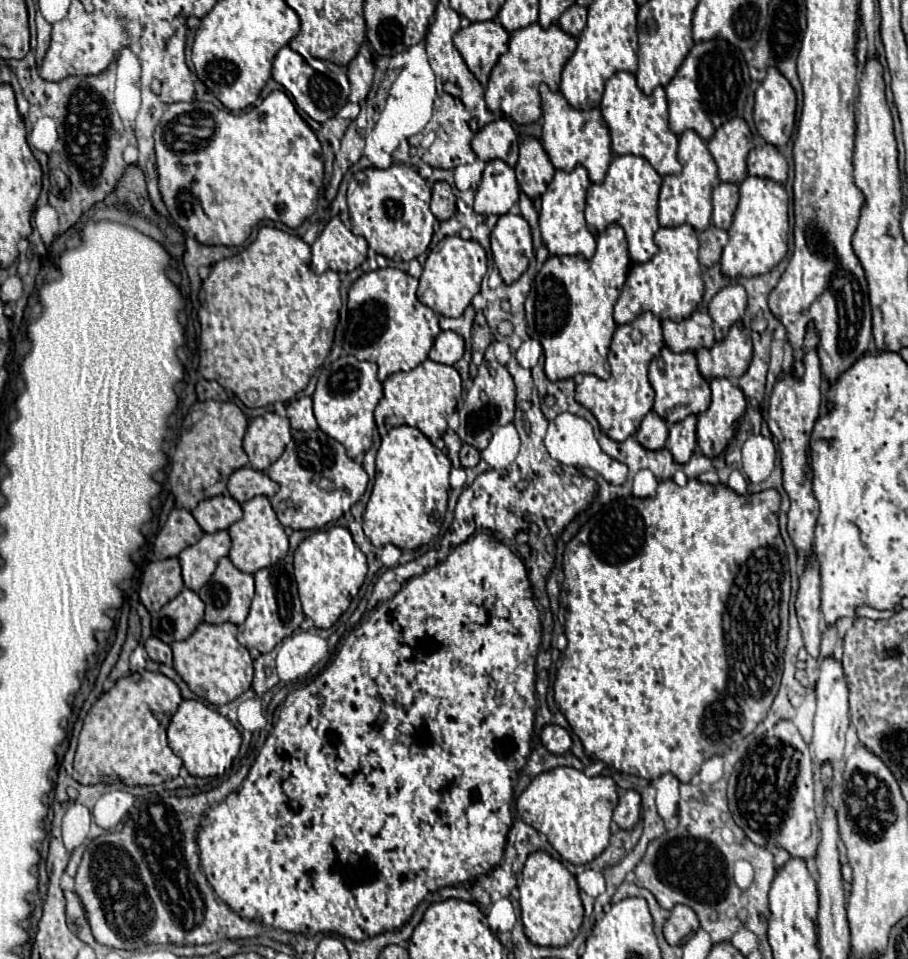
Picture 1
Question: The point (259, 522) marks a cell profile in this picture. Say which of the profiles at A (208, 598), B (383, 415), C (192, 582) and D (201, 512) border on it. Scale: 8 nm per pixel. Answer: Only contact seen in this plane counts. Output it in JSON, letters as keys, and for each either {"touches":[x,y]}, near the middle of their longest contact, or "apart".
{"A":{"touches":[237,567]},"B":"apart","C":{"touches":[230,542]},"D":{"touches":[238,519]}}

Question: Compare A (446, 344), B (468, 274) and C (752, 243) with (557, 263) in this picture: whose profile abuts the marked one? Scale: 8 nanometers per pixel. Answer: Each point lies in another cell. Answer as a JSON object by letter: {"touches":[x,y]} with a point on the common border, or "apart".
{"A":"apart","B":"apart","C":"apart"}

